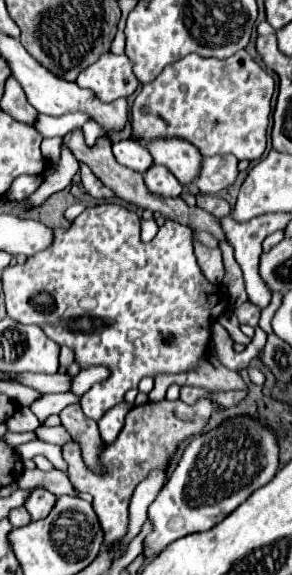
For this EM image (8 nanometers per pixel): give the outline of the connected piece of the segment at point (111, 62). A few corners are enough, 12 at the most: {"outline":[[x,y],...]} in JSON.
{"outline":[[104,53],[76,81],[102,103],[130,97],[140,81],[126,55]]}

